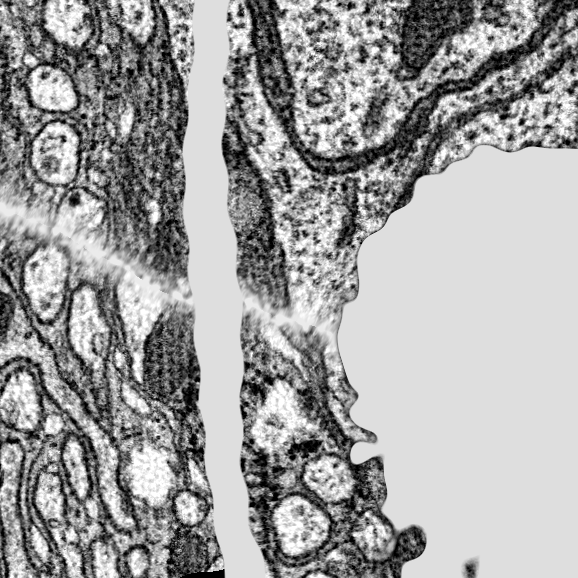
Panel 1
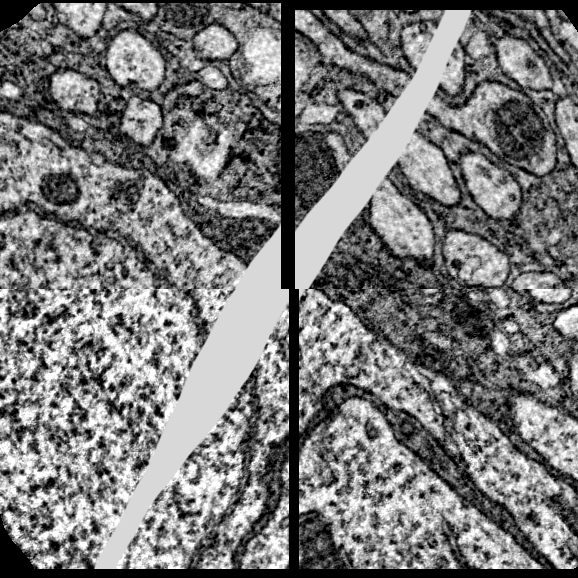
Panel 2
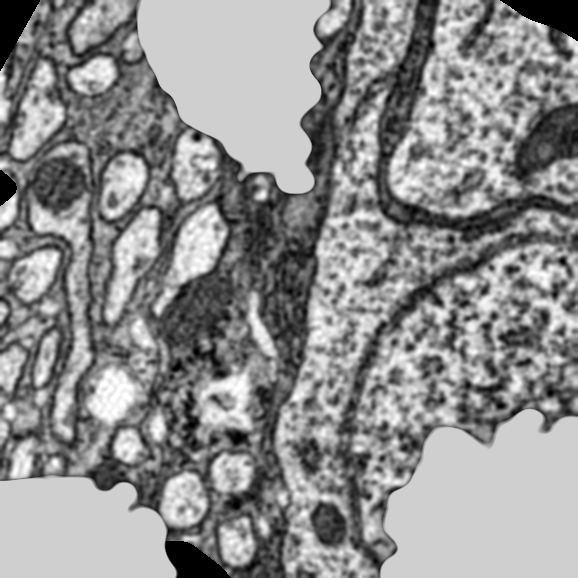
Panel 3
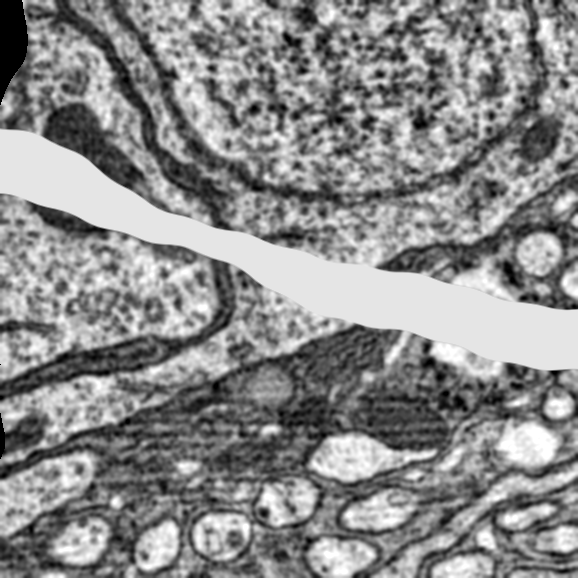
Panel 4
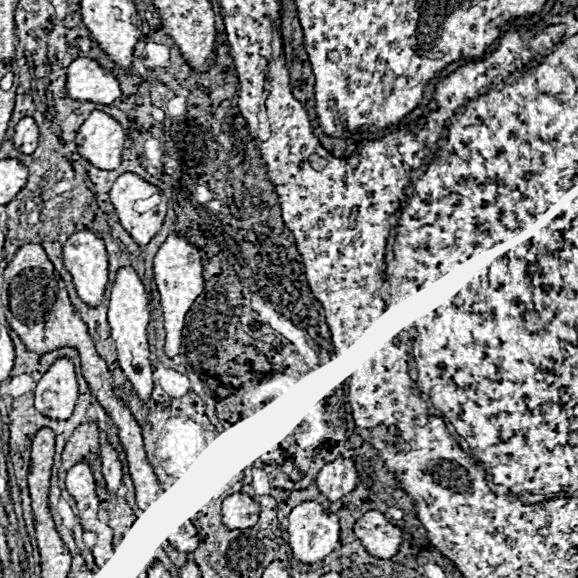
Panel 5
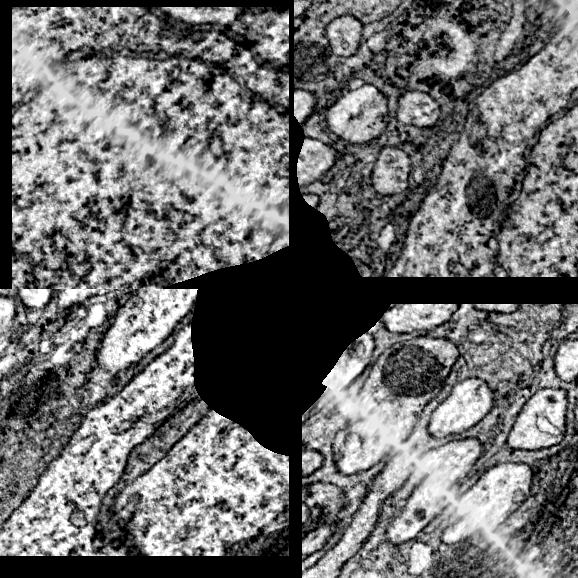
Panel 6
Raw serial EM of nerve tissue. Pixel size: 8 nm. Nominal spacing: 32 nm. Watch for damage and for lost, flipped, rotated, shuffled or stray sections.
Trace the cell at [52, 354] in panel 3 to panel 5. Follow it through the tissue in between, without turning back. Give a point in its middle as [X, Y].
[112, 469]

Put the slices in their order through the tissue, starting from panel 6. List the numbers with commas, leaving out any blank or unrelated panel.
6, 5, 2, 3, 1, 4

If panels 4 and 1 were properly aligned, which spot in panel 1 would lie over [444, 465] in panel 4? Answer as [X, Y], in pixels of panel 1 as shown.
[127, 390]

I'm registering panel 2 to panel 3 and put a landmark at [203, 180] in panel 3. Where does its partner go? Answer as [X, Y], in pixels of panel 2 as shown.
[455, 260]

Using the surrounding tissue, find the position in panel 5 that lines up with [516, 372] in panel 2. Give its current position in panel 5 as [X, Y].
[180, 75]

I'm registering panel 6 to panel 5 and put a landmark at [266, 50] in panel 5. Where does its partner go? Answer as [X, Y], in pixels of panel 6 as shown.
[153, 407]

